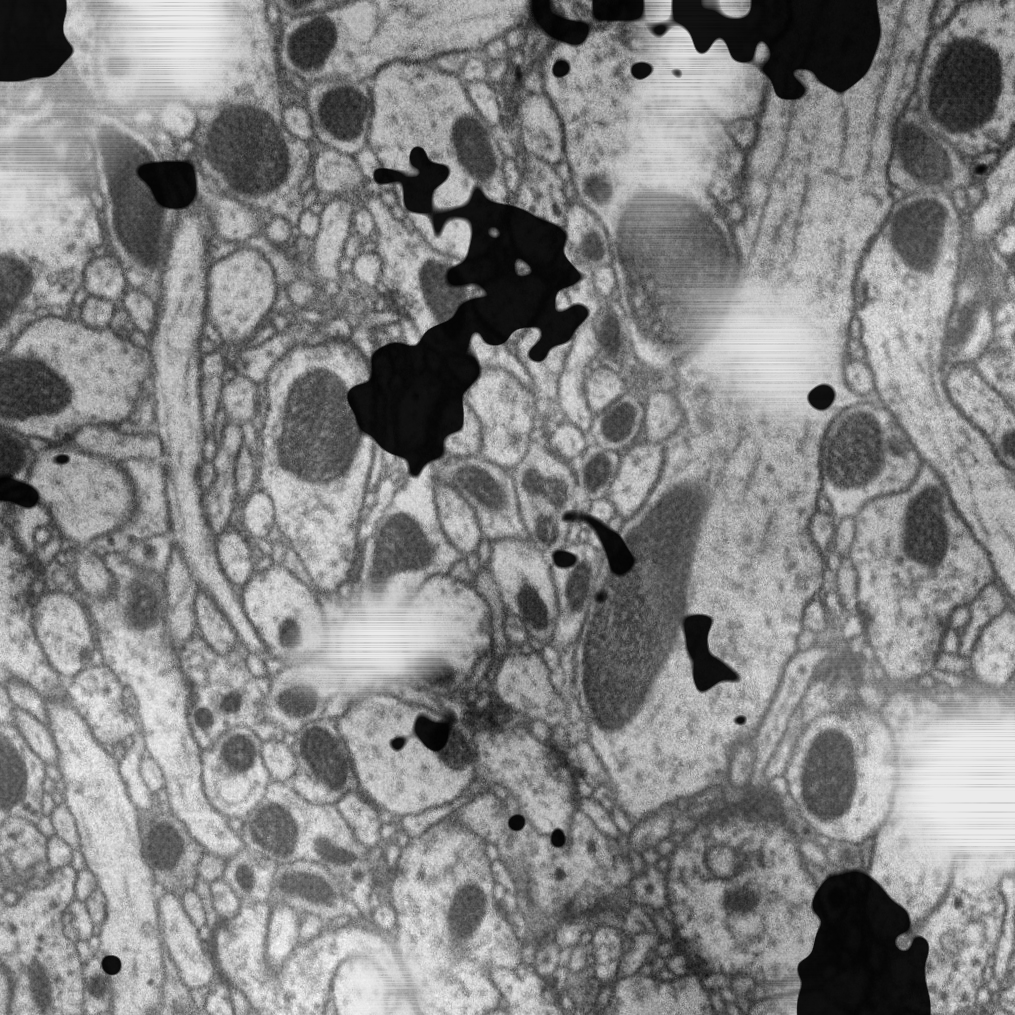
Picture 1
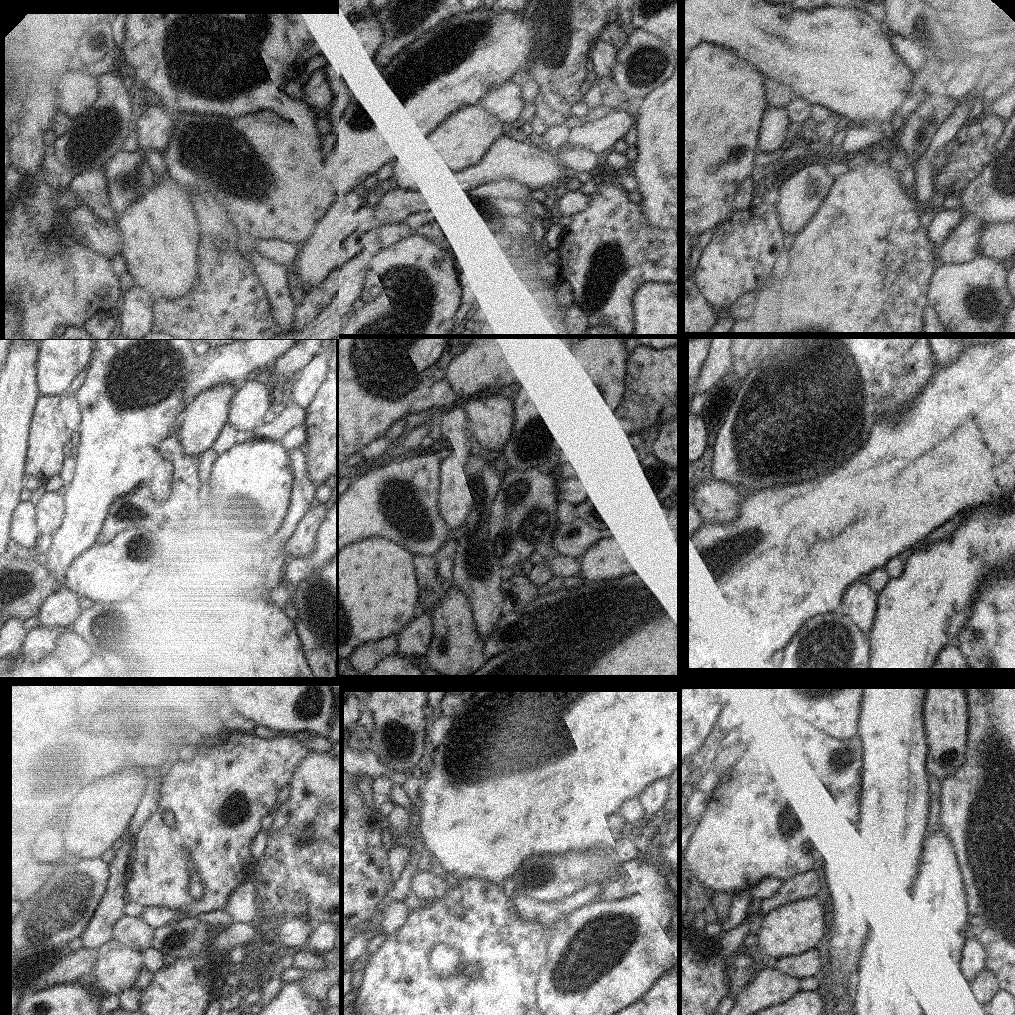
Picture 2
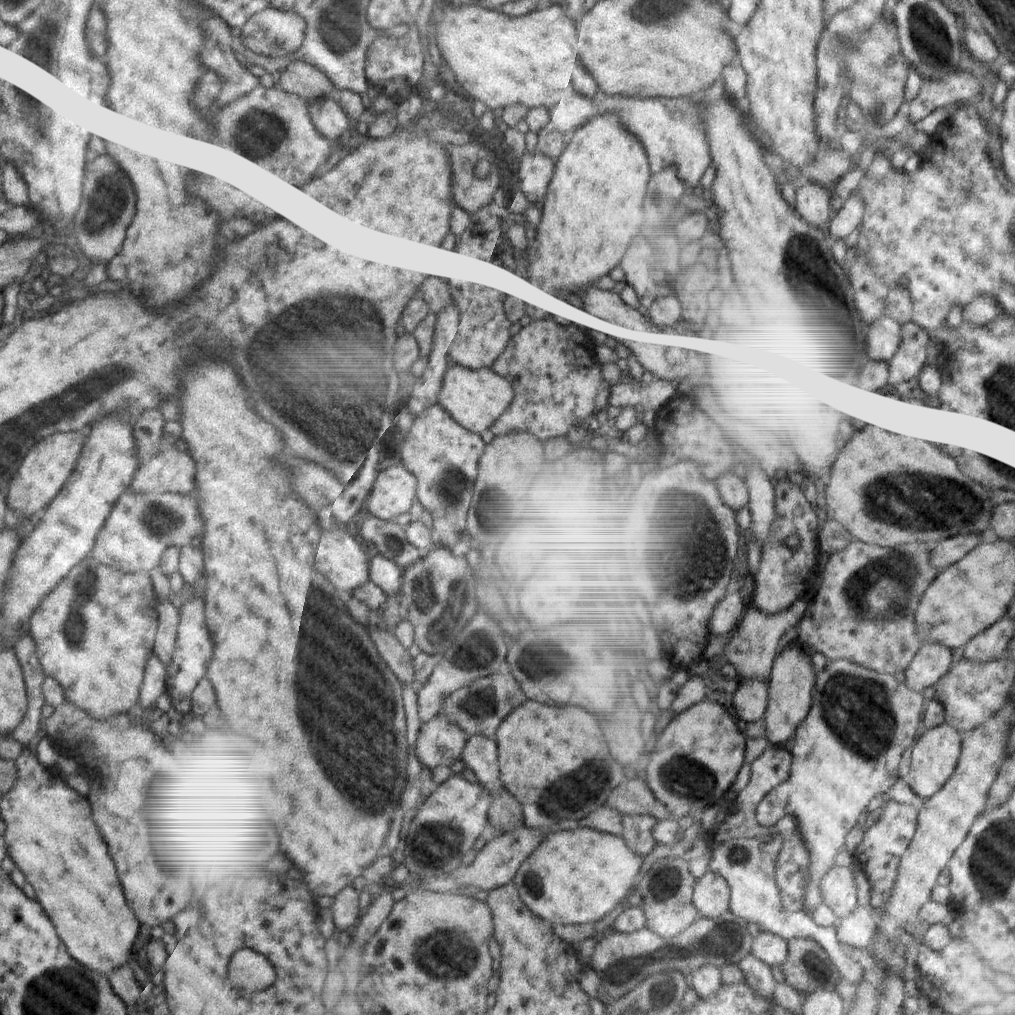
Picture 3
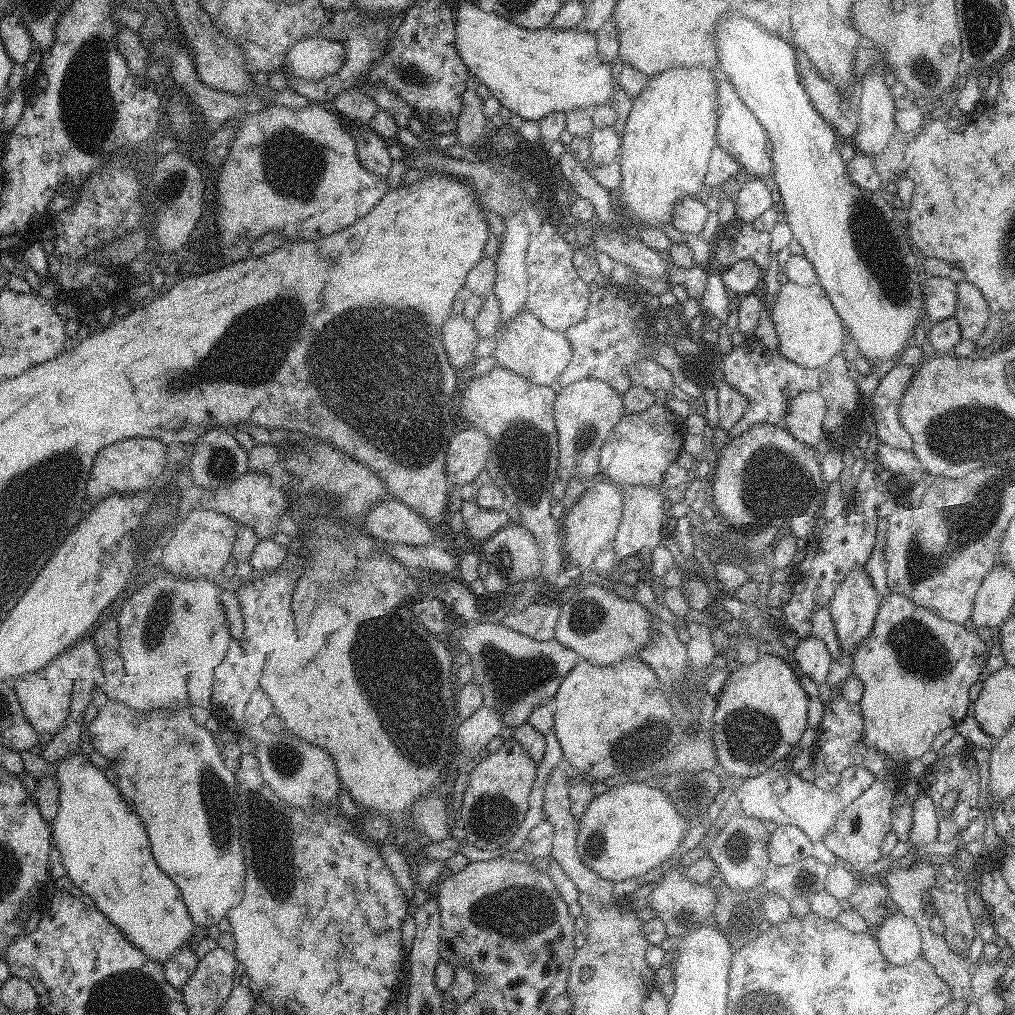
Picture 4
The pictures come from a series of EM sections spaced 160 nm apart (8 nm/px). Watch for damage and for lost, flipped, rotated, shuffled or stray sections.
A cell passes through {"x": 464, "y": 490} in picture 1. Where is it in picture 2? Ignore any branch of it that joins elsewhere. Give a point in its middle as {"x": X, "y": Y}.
{"x": 476, "y": 574}

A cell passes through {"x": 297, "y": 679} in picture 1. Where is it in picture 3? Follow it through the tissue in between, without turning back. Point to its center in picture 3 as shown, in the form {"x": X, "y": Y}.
{"x": 630, "y": 799}

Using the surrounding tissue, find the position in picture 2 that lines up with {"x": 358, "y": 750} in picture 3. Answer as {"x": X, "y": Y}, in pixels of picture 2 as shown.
{"x": 514, "y": 736}

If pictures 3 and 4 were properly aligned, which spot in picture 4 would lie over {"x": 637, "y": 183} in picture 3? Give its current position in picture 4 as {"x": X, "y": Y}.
{"x": 697, "y": 158}

